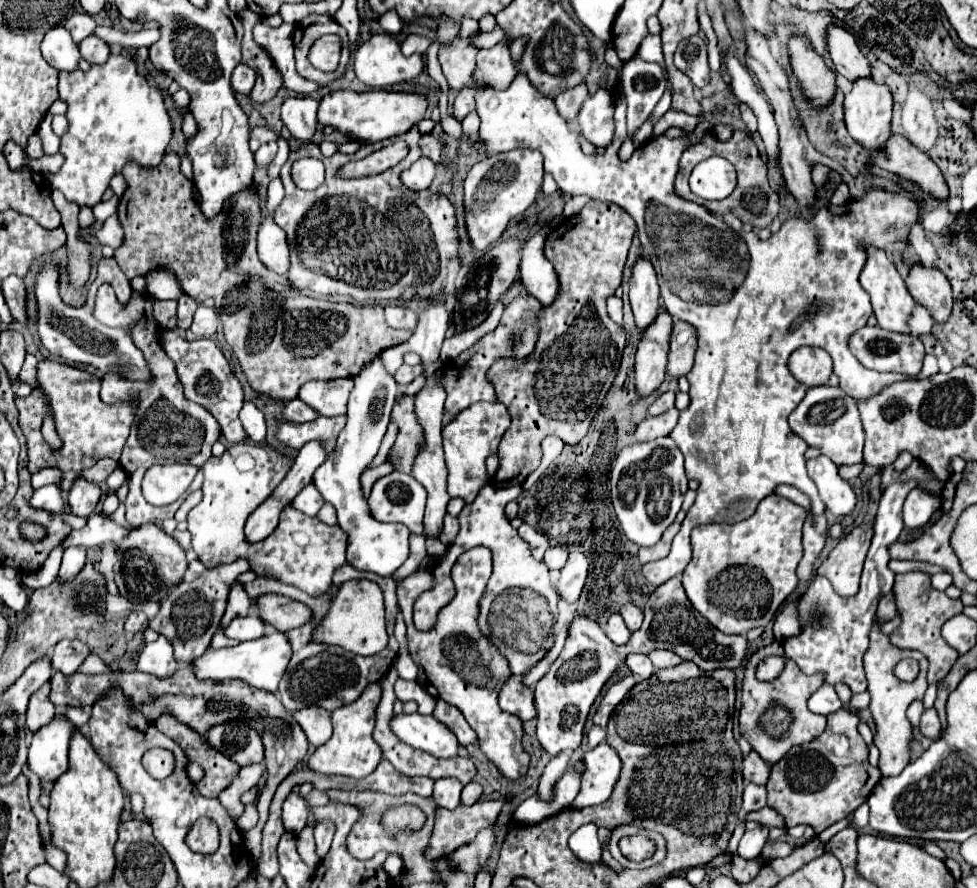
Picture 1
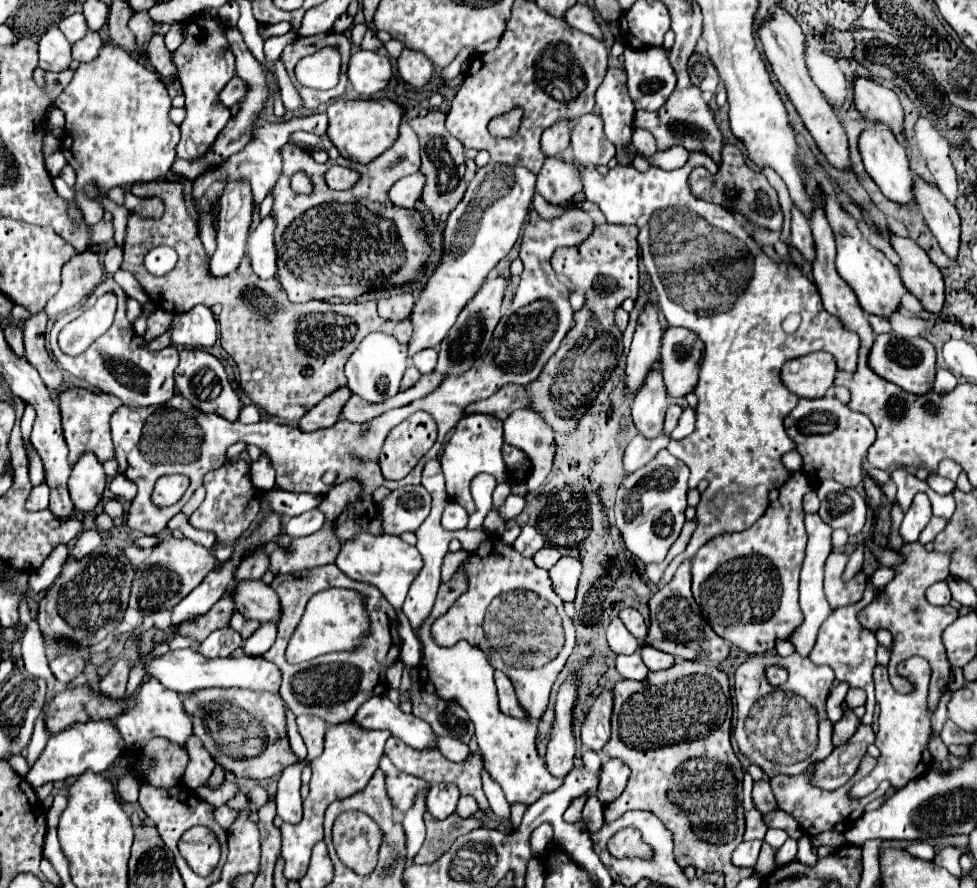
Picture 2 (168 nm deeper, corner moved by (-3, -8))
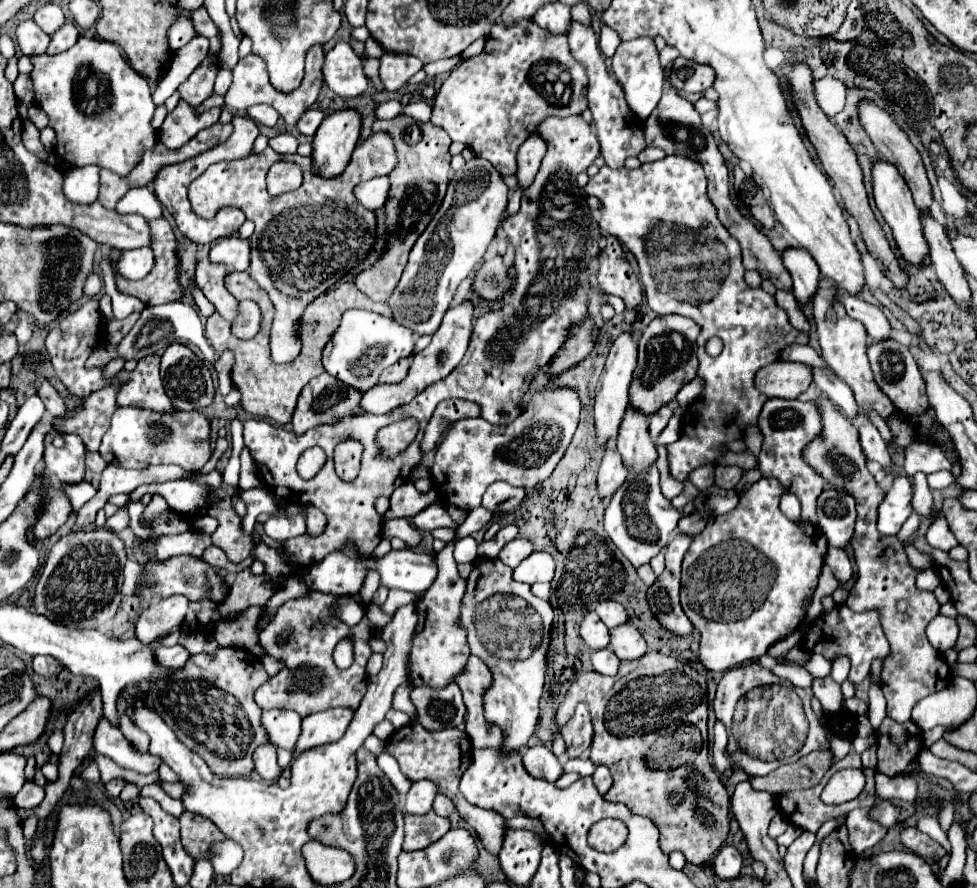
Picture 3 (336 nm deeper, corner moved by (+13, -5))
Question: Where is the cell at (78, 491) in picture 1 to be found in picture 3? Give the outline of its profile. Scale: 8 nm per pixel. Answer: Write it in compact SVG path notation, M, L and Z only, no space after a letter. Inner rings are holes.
M52 430L48 432L44 444L44 462L48 474L58 476L62 484L78 484L80 480L84 480L86 448L78 436L58 434Z

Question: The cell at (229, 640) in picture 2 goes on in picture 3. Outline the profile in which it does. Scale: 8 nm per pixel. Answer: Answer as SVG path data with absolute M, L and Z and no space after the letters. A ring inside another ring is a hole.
M176 644L172 648L156 648L156 660L160 660L162 666L182 668L188 662L188 658L190 658L190 652L182 644Z

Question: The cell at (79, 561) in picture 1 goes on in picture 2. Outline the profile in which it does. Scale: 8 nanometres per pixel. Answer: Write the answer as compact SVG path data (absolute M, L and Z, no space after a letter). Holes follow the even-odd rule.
M84 529L76 537L76 545L72 549L72 555L76 555L76 557L88 555L88 551L94 551L100 543L102 543L102 537L100 537L100 531L98 529Z

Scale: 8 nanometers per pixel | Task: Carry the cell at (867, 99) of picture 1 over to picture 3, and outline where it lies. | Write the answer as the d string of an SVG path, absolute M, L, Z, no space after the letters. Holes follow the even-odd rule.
M878 160L876 164L872 164L872 186L874 186L874 200L876 200L876 208L882 212L884 220L890 224L894 240L900 248L900 254L912 262L912 264L920 264L928 252L928 244L922 236L922 224L920 224L920 210L916 208L910 188L904 184L904 178L900 176L900 172L888 164L886 160Z

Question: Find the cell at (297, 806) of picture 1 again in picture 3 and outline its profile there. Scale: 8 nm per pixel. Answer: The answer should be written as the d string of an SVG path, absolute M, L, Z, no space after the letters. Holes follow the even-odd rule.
M264 744L254 752L254 764L256 772L268 782L276 782L282 774L282 768L276 762L276 748L272 744Z

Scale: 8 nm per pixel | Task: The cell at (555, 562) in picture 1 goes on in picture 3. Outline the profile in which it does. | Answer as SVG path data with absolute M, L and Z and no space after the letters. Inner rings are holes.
M516 538L516 540L512 540L510 544L506 544L504 548L502 548L502 552L498 554L498 558L504 562L504 564L508 564L510 568L516 568L526 556L530 556L534 552L534 546L532 546L532 542L528 542L528 540L524 540L524 538Z

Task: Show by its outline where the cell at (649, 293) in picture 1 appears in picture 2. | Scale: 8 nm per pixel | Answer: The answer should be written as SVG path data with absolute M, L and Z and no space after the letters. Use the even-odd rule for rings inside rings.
M648 303L640 313L636 333L626 357L624 385L630 397L638 393L638 389L644 385L646 375L660 359L660 339L662 339L660 313L652 303Z

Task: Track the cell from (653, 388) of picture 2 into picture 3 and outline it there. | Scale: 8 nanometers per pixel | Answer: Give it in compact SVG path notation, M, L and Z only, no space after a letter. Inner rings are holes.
M628 408L624 412L624 420L620 424L618 432L618 444L616 444L630 476L642 474L648 470L652 462L656 462L656 448L648 434L648 418L642 412L636 412L636 408Z

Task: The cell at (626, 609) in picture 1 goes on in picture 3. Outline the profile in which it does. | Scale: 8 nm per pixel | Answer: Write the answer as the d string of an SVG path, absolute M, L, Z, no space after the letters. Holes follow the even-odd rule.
M600 602L596 606L596 614L608 628L616 628L628 622L628 614L620 602Z

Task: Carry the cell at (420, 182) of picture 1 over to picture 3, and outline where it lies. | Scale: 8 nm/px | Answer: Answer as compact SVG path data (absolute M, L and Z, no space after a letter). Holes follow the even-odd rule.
M380 176L380 178L372 178L368 182L362 182L354 188L354 196L358 198L358 202L368 208L368 210L378 210L384 208L386 200L388 200L388 176Z

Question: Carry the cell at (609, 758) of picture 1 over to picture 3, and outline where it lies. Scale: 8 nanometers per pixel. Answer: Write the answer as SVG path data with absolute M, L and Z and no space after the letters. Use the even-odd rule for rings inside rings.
M604 764L596 766L596 772L592 774L592 780L594 780L600 794L606 794L608 788L612 786L612 776L610 776L610 772L608 772L608 768Z

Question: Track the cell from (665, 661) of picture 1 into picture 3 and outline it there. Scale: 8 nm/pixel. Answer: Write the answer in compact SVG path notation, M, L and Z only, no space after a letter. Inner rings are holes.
M632 624L612 628L610 638L612 638L610 648L614 650L614 654L620 660L638 660L640 656L644 656L648 652L646 640Z

